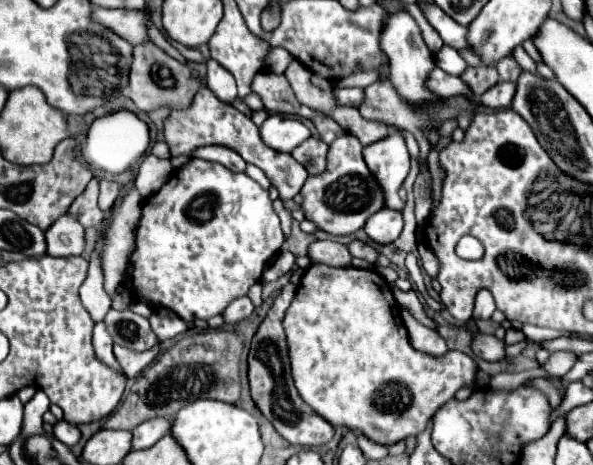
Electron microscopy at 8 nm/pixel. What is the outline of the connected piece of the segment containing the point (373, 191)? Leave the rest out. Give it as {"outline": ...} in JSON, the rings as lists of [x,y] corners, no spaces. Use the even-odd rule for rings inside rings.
{"outline":[[[342,134],[330,144],[326,172],[320,176],[308,176],[300,194],[304,196],[302,206],[306,218],[332,236],[346,236],[360,230],[374,212],[386,206],[382,188],[374,182],[374,176],[362,158],[362,144],[352,134]]]}

